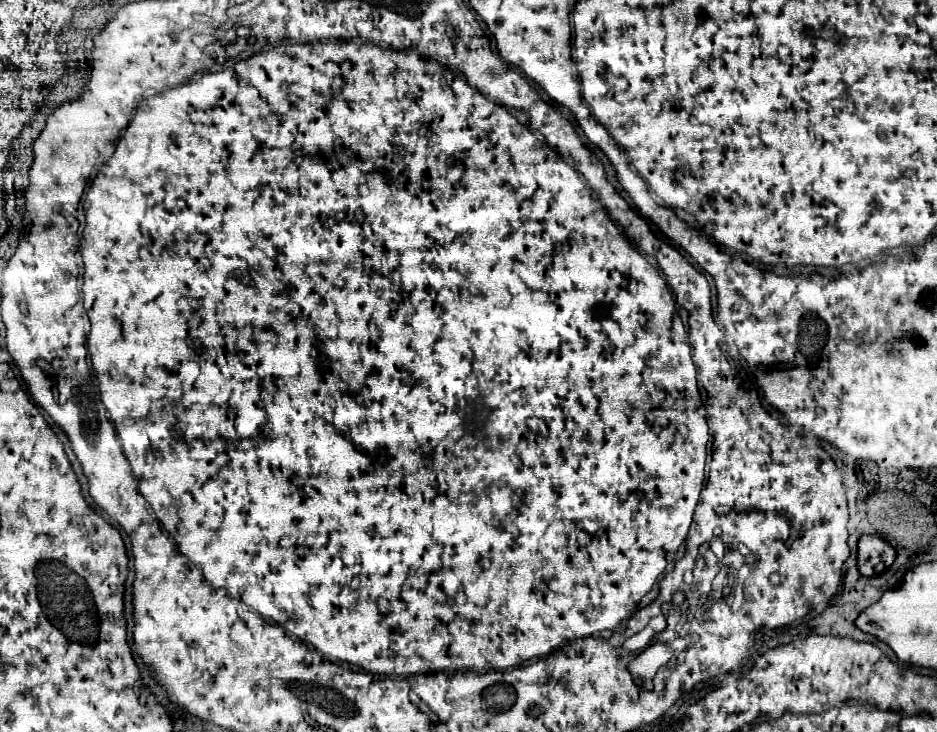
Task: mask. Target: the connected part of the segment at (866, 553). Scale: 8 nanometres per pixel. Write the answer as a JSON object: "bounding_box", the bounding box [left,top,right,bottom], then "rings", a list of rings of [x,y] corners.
{"bounding_box":[858,536,896,578],"rings":[[[862,536],[858,542],[858,570],[862,576],[872,578],[876,574],[876,566],[884,564],[892,566],[896,558],[896,550],[880,536]]]}

